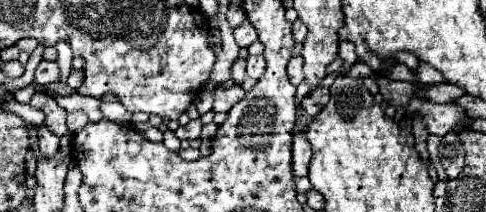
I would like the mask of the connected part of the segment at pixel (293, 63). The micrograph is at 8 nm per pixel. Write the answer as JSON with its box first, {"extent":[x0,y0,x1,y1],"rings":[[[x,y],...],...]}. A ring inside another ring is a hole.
{"extent":[288,57,304,85],"rings":[[[292,57],[290,59],[290,65],[288,65],[288,77],[290,77],[290,83],[292,85],[300,85],[304,81],[304,73],[302,73],[302,57]]]}

